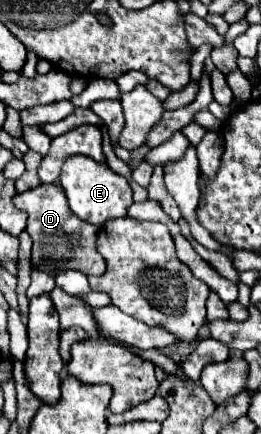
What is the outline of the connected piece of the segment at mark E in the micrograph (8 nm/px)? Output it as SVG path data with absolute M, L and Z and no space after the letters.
M71 156L65 160L59 176L59 184L65 188L69 208L85 222L91 222L95 226L105 224L105 220L115 216L125 216L129 204L133 204L133 190L129 182L115 174L107 164L97 164L95 160L89 160L89 156Z

